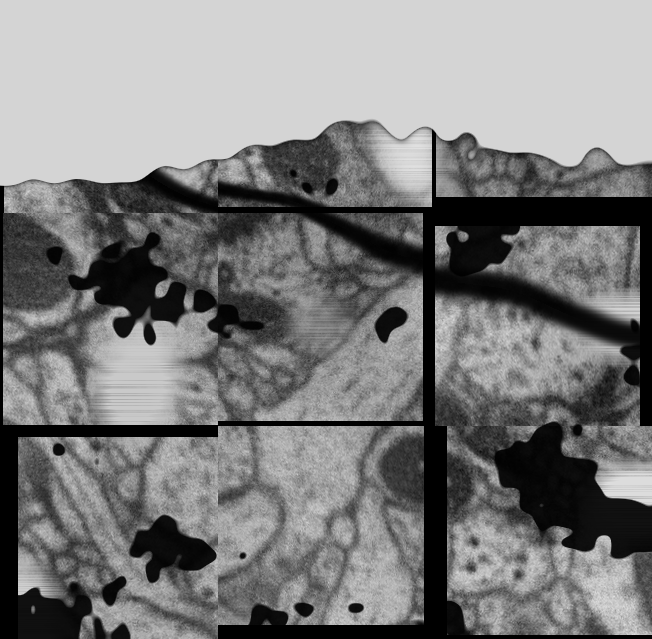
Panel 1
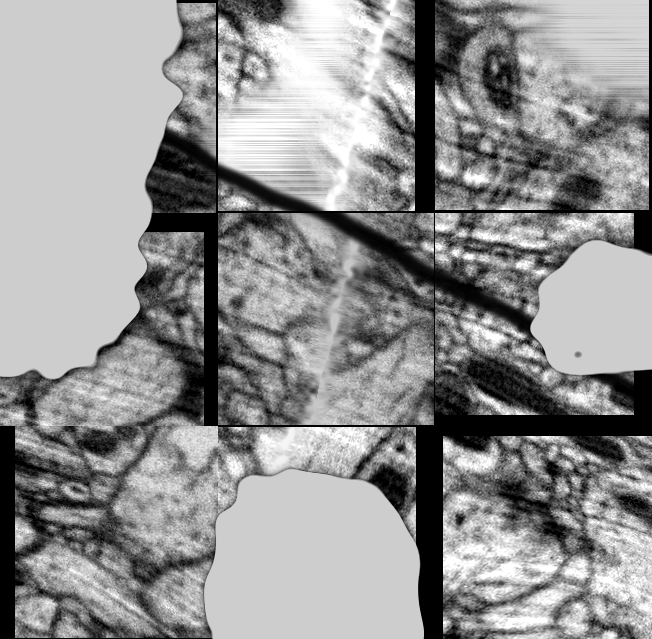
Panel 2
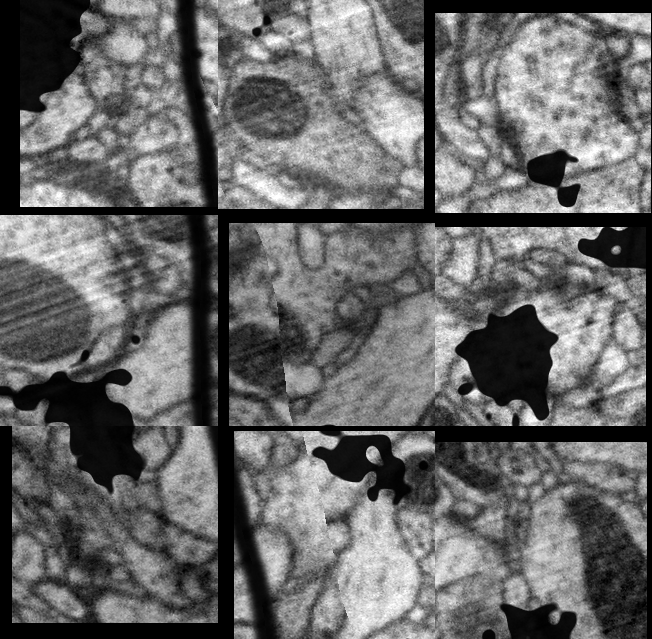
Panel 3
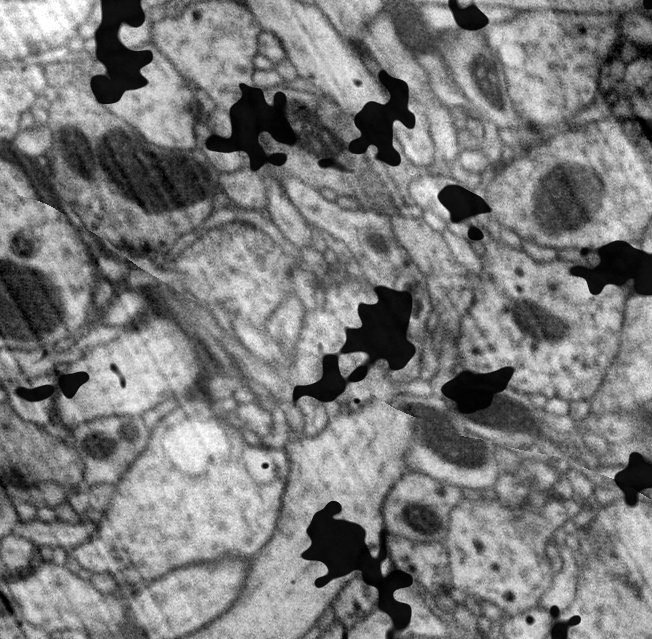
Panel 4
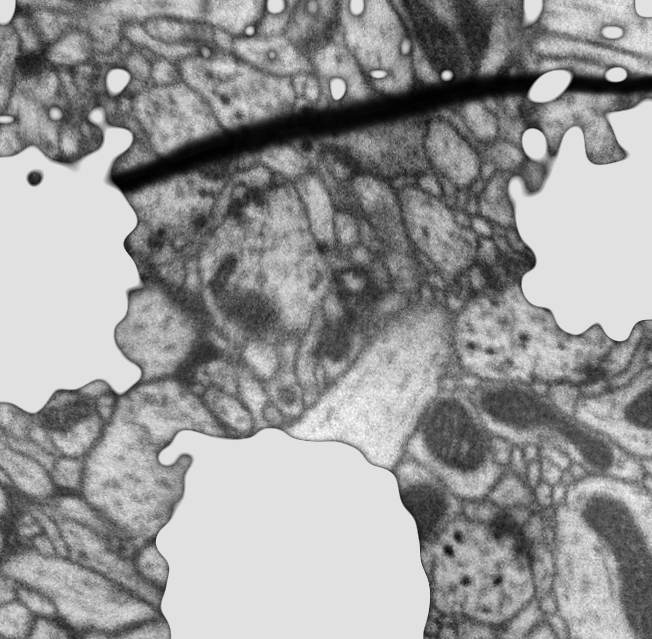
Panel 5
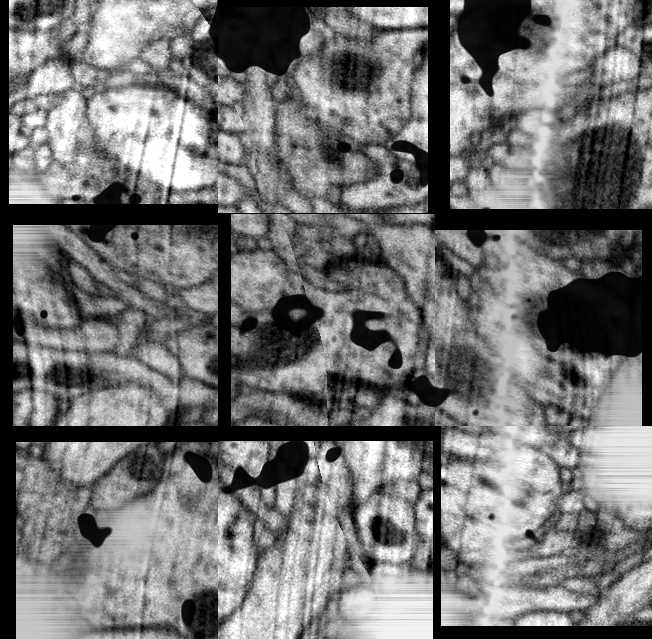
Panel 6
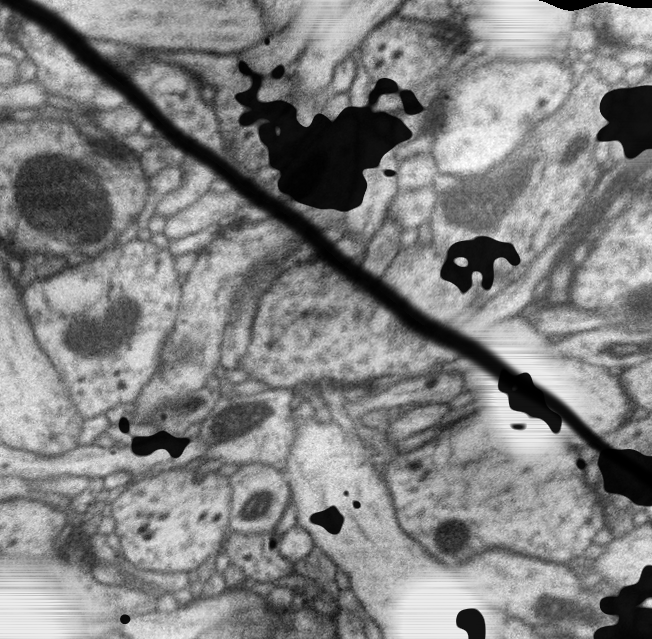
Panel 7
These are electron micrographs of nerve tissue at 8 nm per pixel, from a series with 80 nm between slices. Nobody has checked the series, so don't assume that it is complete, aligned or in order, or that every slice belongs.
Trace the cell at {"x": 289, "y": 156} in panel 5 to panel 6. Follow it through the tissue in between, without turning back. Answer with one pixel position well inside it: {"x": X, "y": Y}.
{"x": 246, "y": 218}

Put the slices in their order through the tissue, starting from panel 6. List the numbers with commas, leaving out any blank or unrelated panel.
6, 7, 4, 2, 5, 1, 3

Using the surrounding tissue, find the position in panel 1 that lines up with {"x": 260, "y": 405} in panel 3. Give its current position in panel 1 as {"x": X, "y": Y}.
{"x": 253, "y": 355}

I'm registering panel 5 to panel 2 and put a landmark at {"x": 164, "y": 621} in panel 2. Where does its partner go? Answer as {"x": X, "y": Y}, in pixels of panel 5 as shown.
{"x": 141, "y": 599}

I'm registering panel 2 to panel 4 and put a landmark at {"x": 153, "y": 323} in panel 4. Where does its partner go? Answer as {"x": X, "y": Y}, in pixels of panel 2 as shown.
{"x": 130, "y": 345}

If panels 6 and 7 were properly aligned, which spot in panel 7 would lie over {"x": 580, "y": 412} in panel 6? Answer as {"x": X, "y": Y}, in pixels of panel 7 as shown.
{"x": 95, "y": 407}

